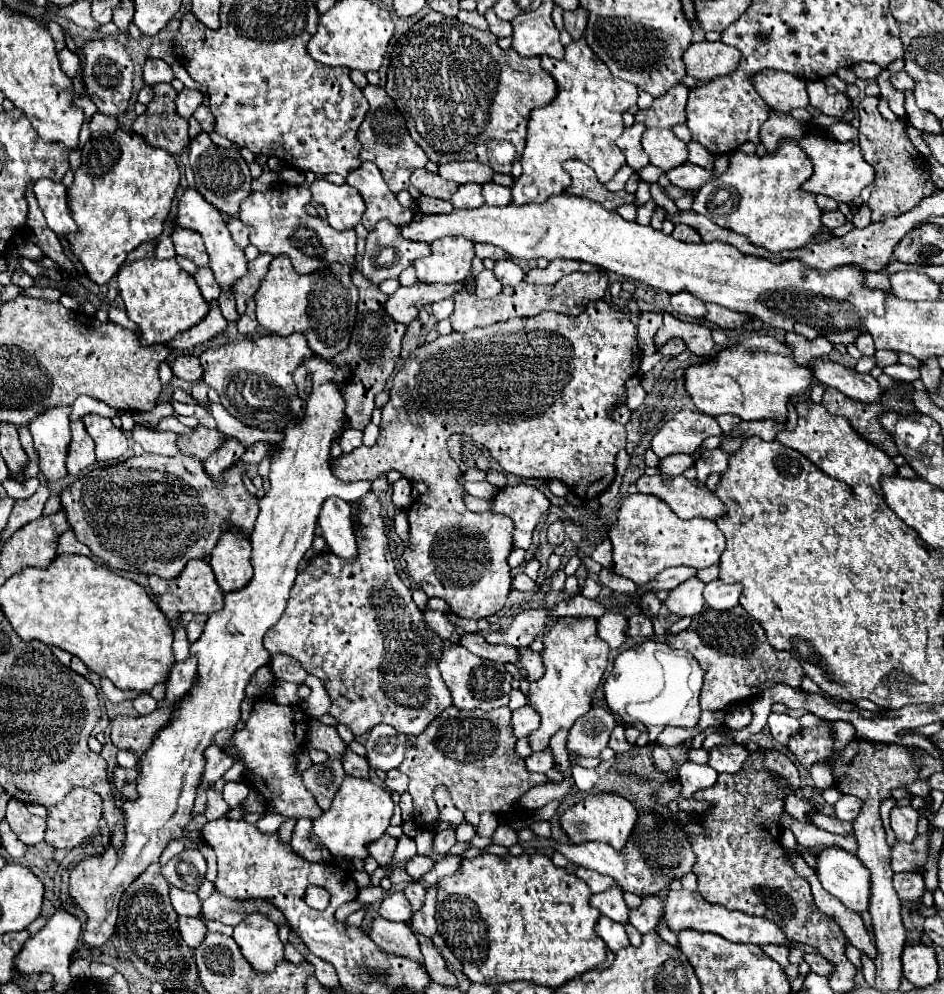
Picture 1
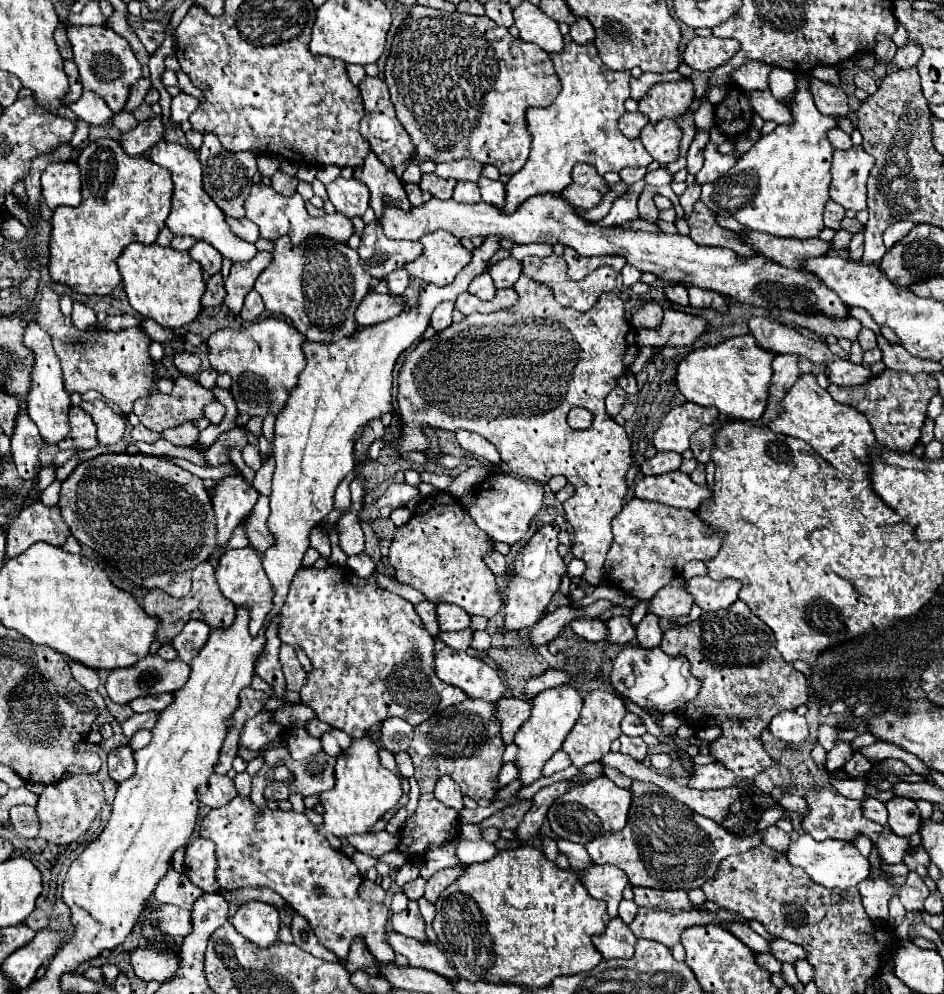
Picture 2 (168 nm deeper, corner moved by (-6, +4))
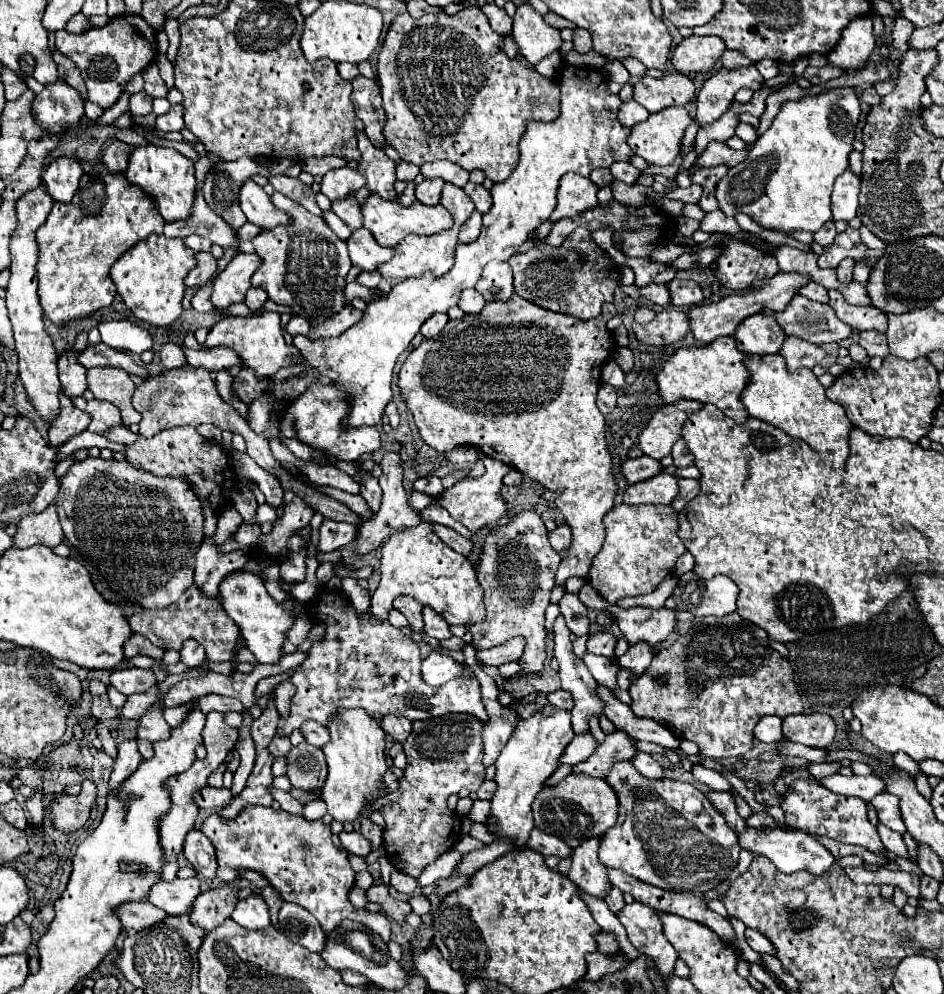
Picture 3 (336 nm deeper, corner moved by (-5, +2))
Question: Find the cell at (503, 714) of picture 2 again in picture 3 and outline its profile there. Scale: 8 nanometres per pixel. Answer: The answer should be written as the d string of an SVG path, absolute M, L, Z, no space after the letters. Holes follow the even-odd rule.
M468 644L463 649L465 657L464 663L472 667L473 671L476 671L476 679L480 681L480 687L482 687L482 703L488 711L488 723L484 725L484 733L482 733L482 739L484 739L484 763L486 767L492 765L500 751L504 749L504 745L508 743L516 723L520 721L520 715L516 713L516 709L512 709L510 705L502 705L500 703L500 687L498 683L488 677L476 663L476 649Z

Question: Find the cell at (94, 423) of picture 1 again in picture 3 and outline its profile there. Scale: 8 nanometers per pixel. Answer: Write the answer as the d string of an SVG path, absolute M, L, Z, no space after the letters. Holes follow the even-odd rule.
M74 397L72 403L80 409L80 411L86 411L92 415L92 423L88 427L88 431L92 433L108 433L112 427L120 425L122 419L120 419L120 411L118 407L114 407L112 403L108 401L98 401L98 399L90 399L86 401L84 397Z

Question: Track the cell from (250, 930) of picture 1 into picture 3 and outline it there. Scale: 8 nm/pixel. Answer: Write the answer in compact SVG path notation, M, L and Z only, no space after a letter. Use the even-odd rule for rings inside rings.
M250 895L248 899L238 901L232 919L250 931L262 931L270 927L270 911L260 895Z

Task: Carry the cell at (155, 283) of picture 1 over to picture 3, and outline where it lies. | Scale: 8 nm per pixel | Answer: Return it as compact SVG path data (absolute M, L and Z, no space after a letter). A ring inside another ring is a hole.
M152 235L142 243L136 243L130 251L112 265L110 277L116 283L116 291L124 299L126 307L142 321L156 327L170 327L182 315L184 279L196 265L194 251L188 249L182 239L166 239L164 235Z

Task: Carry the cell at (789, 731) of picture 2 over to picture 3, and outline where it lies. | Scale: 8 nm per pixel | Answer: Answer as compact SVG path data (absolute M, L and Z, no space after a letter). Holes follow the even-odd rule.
M766 715L762 721L758 721L758 725L754 729L754 737L762 743L778 743L784 739L782 725L784 725L784 721L780 717Z

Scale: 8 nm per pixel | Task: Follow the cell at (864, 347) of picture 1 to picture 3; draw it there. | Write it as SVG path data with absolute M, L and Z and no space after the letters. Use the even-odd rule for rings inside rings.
M862 331L860 333L860 345L866 349L866 353L870 357L886 357L888 355L888 343L886 343L886 335L878 333L878 331Z

